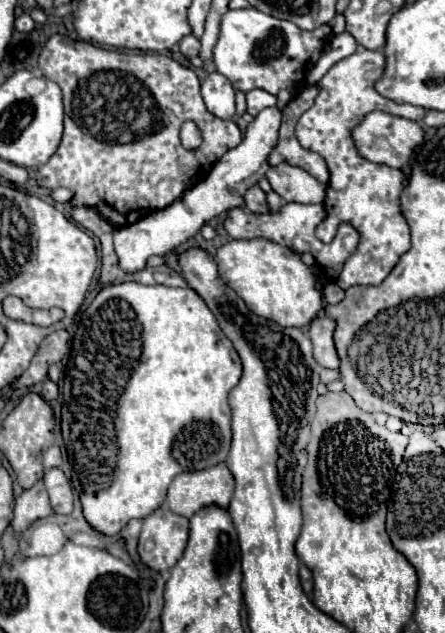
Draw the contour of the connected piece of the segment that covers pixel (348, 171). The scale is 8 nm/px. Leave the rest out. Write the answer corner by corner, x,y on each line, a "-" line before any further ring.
362,47
354,55
334,63
330,67
330,71
316,83
320,89
318,97
316,97
314,105
298,119
298,125
296,125
296,137
298,137
300,145
304,149
320,153
326,159
328,171
330,171
330,183
328,183
328,191
326,191
326,219
316,227
316,233
336,233
340,221
348,221
360,233
360,245
358,245
356,253
344,263
344,269
342,269
340,277
336,279
336,285
340,285
342,289
348,289
350,285
380,285
386,279
386,275
392,271
392,267
396,265
398,257
410,249
410,229
408,229
406,219
400,213
400,191
404,189
404,181
406,181
404,173
398,169
392,169
388,165
378,165
378,163
370,163
370,161
362,159
354,147
352,135
350,135
350,131
364,119
364,115
374,109
386,111
390,115
404,115
406,119
412,119
418,123
422,121
422,117
426,113
422,107
398,105
398,103
382,97
374,89
376,79
380,79
384,73
384,63
386,63
386,59
384,59
382,51
370,51
370,49
362,49

